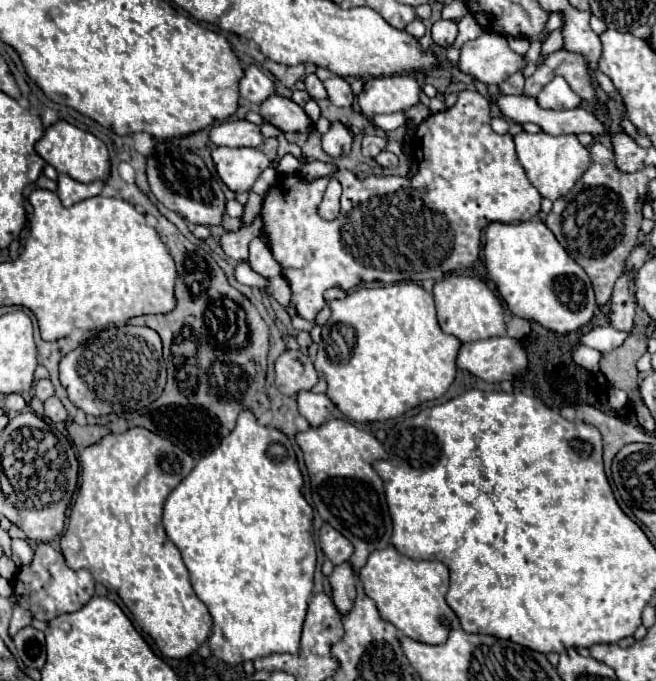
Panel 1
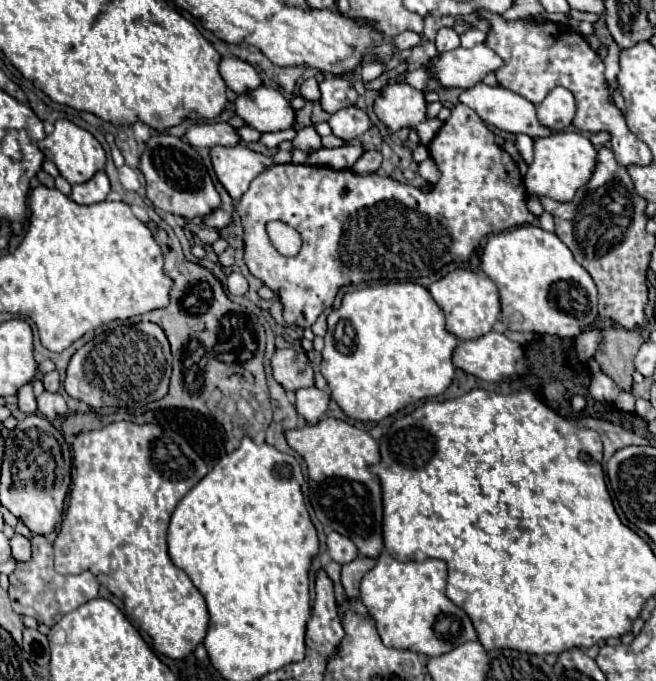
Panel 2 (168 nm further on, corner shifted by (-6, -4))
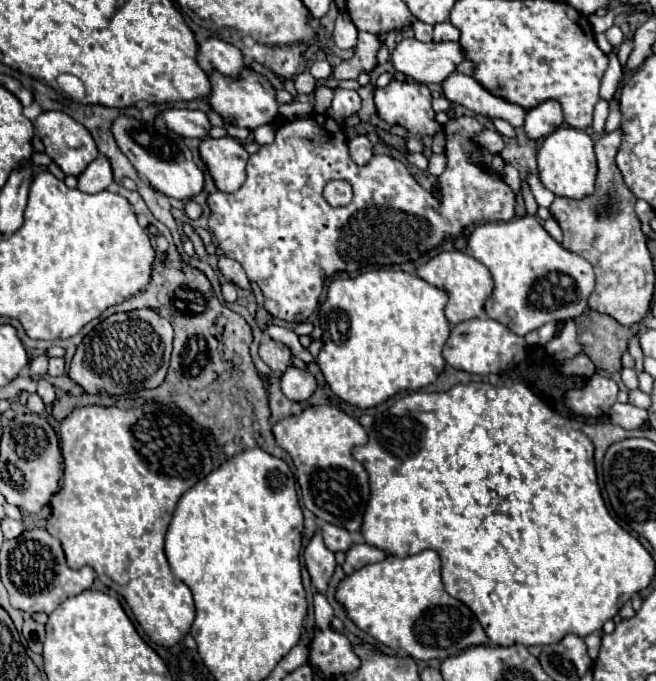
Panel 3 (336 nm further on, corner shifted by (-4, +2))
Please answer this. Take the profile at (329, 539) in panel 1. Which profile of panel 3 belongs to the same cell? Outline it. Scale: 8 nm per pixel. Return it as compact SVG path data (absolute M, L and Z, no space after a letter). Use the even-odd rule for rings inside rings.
M322 524L320 532L322 532L326 548L330 548L332 552L338 552L338 550L346 552L352 546L352 536L346 528L340 528L334 524Z

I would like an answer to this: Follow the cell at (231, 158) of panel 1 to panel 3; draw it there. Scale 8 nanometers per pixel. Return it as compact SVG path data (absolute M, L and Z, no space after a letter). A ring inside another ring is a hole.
M204 138L198 150L220 192L236 192L244 184L244 168L250 154L236 138Z

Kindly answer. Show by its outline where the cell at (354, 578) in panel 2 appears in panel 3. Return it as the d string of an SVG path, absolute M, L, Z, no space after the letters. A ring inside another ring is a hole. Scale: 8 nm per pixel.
M358 542L354 544L352 548L348 548L346 552L346 562L344 562L344 572L346 574L352 574L360 568L364 568L366 564L372 564L372 562L382 562L386 558L386 554L374 546L368 546L364 542Z

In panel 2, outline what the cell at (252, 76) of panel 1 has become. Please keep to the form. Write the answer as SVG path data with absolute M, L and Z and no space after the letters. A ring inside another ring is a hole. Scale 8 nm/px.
M222 58L220 74L234 94L246 94L262 86L262 78L256 68L238 58Z

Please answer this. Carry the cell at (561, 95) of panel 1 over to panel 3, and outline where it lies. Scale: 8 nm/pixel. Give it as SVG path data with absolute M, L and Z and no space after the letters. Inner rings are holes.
M546 100L544 104L526 112L526 122L524 122L526 138L542 140L548 134L552 134L556 128L560 128L562 122L564 114L560 104L556 104L556 100Z

